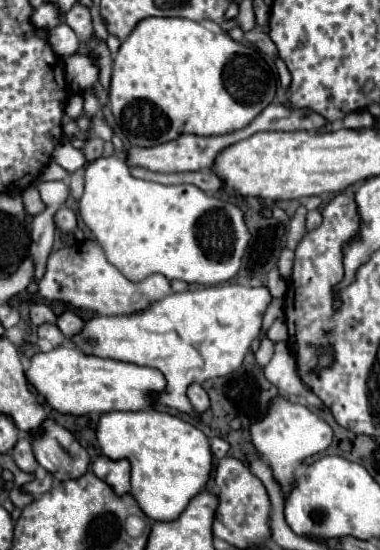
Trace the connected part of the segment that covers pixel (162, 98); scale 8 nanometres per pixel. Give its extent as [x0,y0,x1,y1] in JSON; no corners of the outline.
[108,17,276,147]

